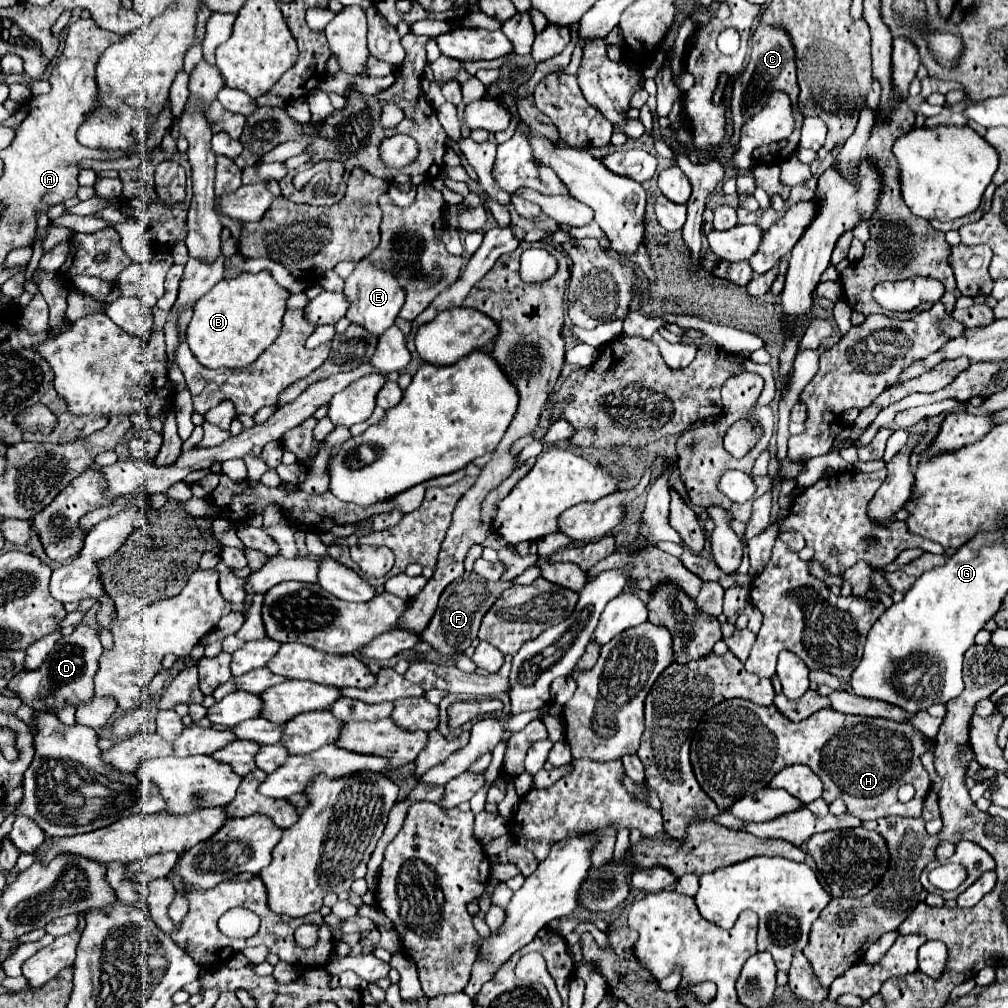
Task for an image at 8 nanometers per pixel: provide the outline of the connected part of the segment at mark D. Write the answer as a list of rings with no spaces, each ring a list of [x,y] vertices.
[[[79,623],[69,637],[61,637],[55,643],[39,669],[21,671],[7,683],[7,687],[15,691],[21,701],[27,703],[33,711],[45,707],[49,707],[51,711],[59,711],[65,703],[77,707],[81,701],[89,701],[93,697],[93,675],[97,671],[97,659],[101,653],[103,645],[99,641],[99,631],[89,627],[87,623]]]

